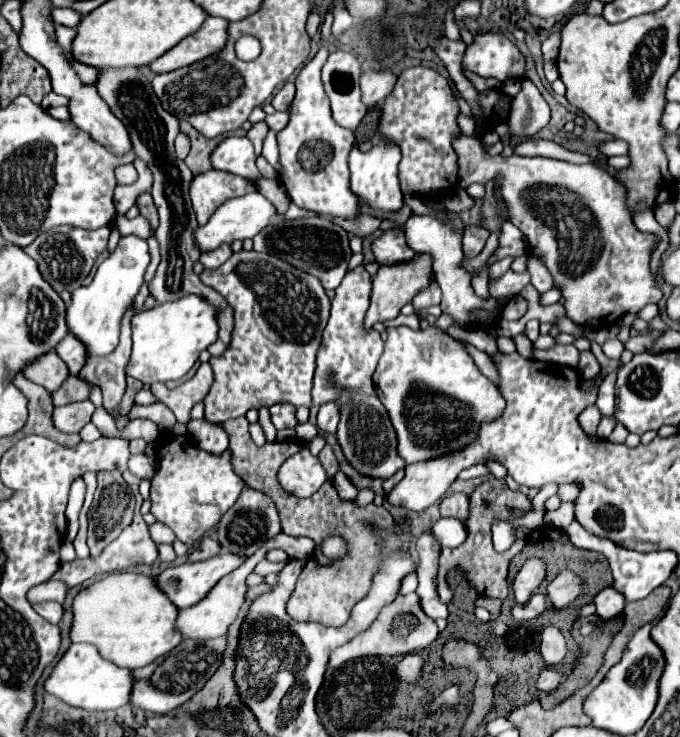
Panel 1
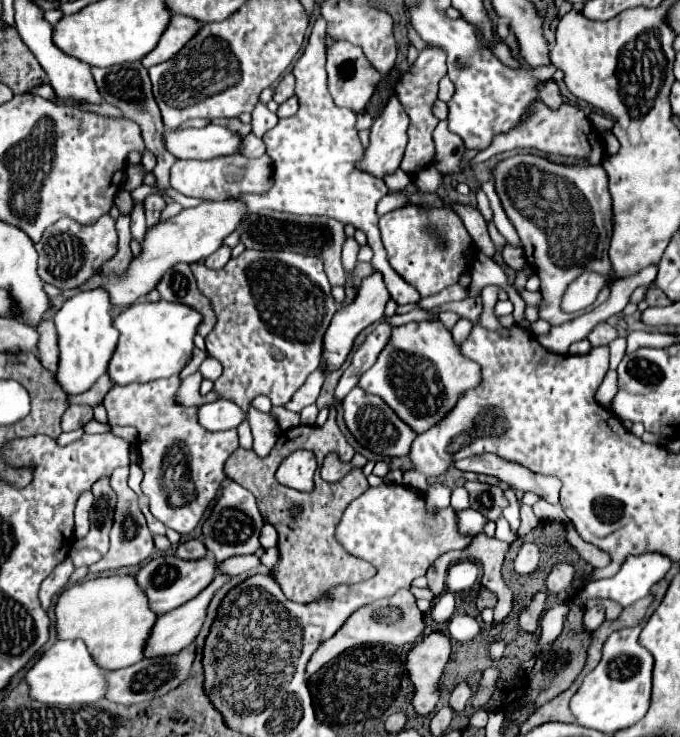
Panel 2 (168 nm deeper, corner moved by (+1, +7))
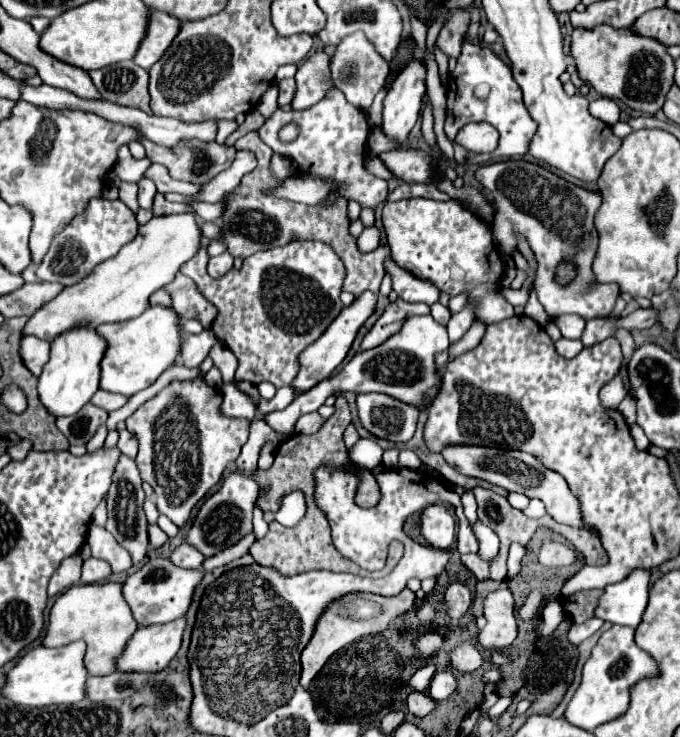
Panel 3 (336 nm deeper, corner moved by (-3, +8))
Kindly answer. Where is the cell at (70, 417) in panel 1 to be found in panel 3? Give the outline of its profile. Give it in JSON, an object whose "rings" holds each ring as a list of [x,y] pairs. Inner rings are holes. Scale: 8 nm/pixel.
{"rings":[[[87,402],[77,414],[61,416],[57,420],[57,428],[67,436],[69,444],[87,444],[95,430],[105,424],[107,412],[91,402]]]}

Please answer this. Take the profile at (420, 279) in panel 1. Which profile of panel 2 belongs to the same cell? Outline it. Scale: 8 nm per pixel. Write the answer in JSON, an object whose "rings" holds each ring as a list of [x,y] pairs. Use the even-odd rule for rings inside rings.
{"rings":[[[375,271],[371,277],[367,277],[367,281],[361,283],[361,287],[357,289],[355,299],[353,299],[347,307],[343,307],[343,309],[339,309],[339,311],[335,313],[335,317],[333,317],[333,321],[331,321],[331,325],[329,325],[329,329],[325,331],[323,353],[321,353],[321,369],[323,369],[325,373],[337,371],[337,369],[345,363],[345,359],[347,359],[351,347],[353,347],[355,337],[357,337],[365,327],[369,327],[371,323],[375,323],[375,321],[379,321],[379,319],[383,317],[383,311],[385,311],[385,303],[387,303],[387,301],[389,301],[387,287],[383,285],[381,275]]]}

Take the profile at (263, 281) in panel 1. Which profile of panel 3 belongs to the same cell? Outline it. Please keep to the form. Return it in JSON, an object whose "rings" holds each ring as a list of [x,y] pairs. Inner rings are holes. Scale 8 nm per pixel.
{"rings":[[[202,236],[201,243],[201,250],[197,252],[197,256],[185,262],[181,266],[181,272],[189,276],[203,292],[203,296],[211,300],[211,304],[215,304],[215,308],[219,310],[211,328],[219,338],[219,342],[225,348],[229,348],[239,360],[235,380],[251,382],[255,386],[261,382],[271,382],[275,388],[289,386],[299,372],[299,354],[327,330],[327,326],[337,318],[337,314],[343,308],[339,300],[341,282],[345,278],[345,266],[341,258],[331,250],[331,246],[323,242],[295,240],[295,242],[289,242],[287,246],[255,252],[243,262],[239,270],[233,268],[221,278],[211,278],[207,274],[207,264],[210,260],[207,248],[210,240]]]}

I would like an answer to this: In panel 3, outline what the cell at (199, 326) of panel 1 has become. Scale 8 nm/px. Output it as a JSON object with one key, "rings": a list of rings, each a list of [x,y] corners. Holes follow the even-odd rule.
{"rings":[[[149,306],[141,316],[127,322],[99,324],[99,334],[109,342],[101,362],[101,388],[133,396],[151,386],[167,368],[175,366],[181,354],[181,316],[173,308]]]}

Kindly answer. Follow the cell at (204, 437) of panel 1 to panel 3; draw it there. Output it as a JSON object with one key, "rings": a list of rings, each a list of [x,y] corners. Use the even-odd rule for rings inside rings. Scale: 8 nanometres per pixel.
{"rings":[[[223,384],[221,392],[223,392],[223,404],[221,404],[223,416],[245,418],[245,420],[255,418],[255,406],[253,406],[251,398],[245,396],[243,392],[239,392],[235,384]]]}

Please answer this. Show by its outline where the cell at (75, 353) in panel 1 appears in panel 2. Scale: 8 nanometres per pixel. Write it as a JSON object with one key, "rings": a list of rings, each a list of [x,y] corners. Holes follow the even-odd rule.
{"rings":[[[41,321],[39,325],[35,325],[35,331],[39,333],[37,357],[47,371],[53,371],[55,365],[59,363],[59,359],[57,359],[59,349],[57,349],[57,341],[55,341],[55,325],[53,325],[53,321]]]}

